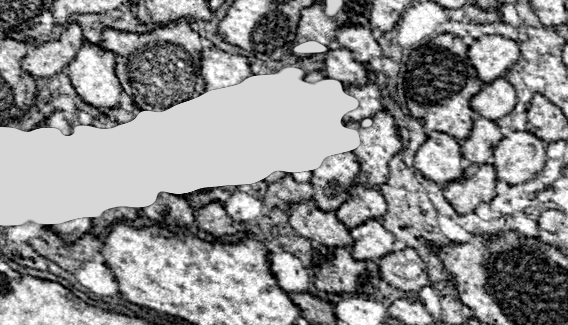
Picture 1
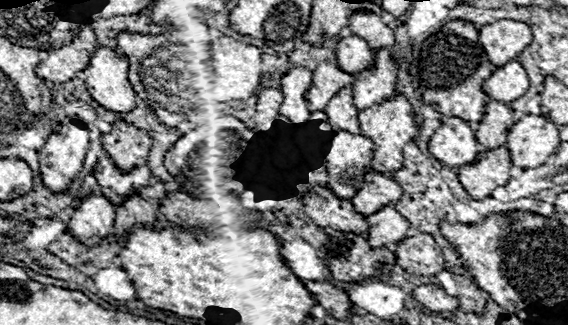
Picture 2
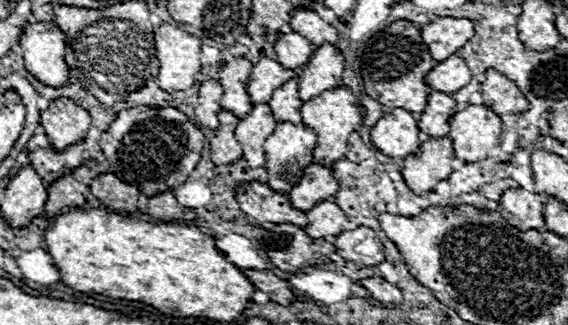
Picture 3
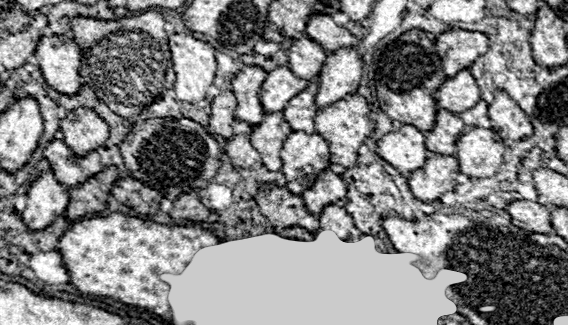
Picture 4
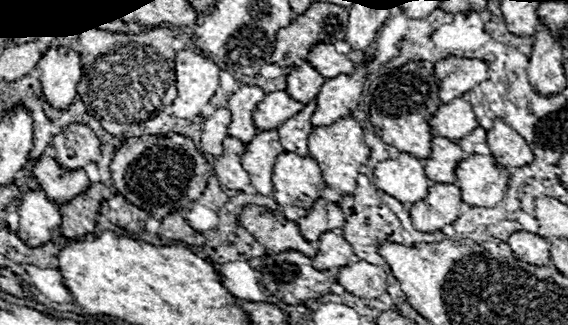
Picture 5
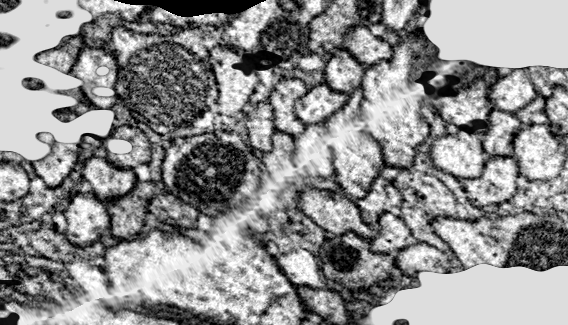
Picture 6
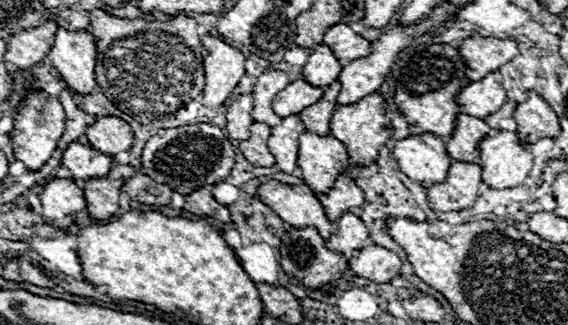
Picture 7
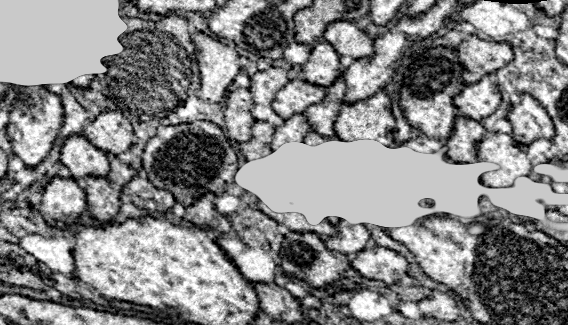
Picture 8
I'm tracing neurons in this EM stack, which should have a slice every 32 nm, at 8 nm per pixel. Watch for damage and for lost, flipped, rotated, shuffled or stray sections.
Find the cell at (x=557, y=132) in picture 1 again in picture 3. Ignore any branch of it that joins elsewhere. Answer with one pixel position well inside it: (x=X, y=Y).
(x=501, y=94)

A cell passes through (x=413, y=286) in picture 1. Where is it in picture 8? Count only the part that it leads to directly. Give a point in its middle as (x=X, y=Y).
(x=383, y=265)

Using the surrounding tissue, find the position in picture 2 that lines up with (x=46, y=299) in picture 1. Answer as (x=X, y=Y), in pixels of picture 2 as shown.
(x=68, y=307)

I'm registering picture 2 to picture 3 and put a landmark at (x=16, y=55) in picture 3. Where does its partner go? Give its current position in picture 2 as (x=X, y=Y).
(x=78, y=78)

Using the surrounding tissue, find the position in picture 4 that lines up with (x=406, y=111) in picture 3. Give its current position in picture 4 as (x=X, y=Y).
(x=415, y=128)

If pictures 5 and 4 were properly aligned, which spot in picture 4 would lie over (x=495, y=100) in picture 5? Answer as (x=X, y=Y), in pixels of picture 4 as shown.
(x=497, y=73)

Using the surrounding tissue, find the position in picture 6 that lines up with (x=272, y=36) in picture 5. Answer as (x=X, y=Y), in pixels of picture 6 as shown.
(x=305, y=27)

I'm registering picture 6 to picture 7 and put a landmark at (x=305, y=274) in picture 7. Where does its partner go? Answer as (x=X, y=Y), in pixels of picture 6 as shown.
(x=346, y=275)

